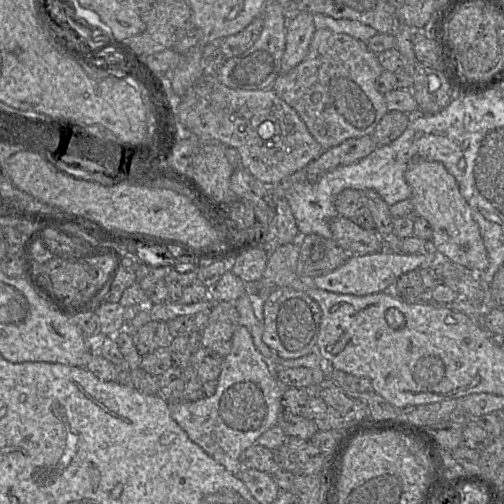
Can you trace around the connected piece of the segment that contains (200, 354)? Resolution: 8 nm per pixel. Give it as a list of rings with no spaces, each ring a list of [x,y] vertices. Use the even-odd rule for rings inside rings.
[[[206,347],[192,353],[190,365],[197,371],[204,397],[209,397],[216,391],[223,358],[216,351]]]

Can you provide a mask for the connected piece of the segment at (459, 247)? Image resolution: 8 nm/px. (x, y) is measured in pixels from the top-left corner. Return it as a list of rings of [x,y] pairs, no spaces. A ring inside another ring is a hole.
[[[413,158],[404,176],[411,188],[415,214],[425,218],[432,226],[435,250],[456,264],[482,273],[488,266],[487,251],[478,224],[473,219],[471,209],[461,195],[455,178],[441,162],[422,158]]]

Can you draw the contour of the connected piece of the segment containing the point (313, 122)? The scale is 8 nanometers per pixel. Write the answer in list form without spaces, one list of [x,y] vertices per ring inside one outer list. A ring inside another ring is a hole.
[[[327,28],[316,29],[304,60],[288,73],[280,73],[272,89],[297,112],[314,139],[323,150],[327,150],[349,138],[373,134],[381,118],[388,112],[384,95],[375,87],[375,81],[383,71],[377,54],[370,51],[363,41]]]

